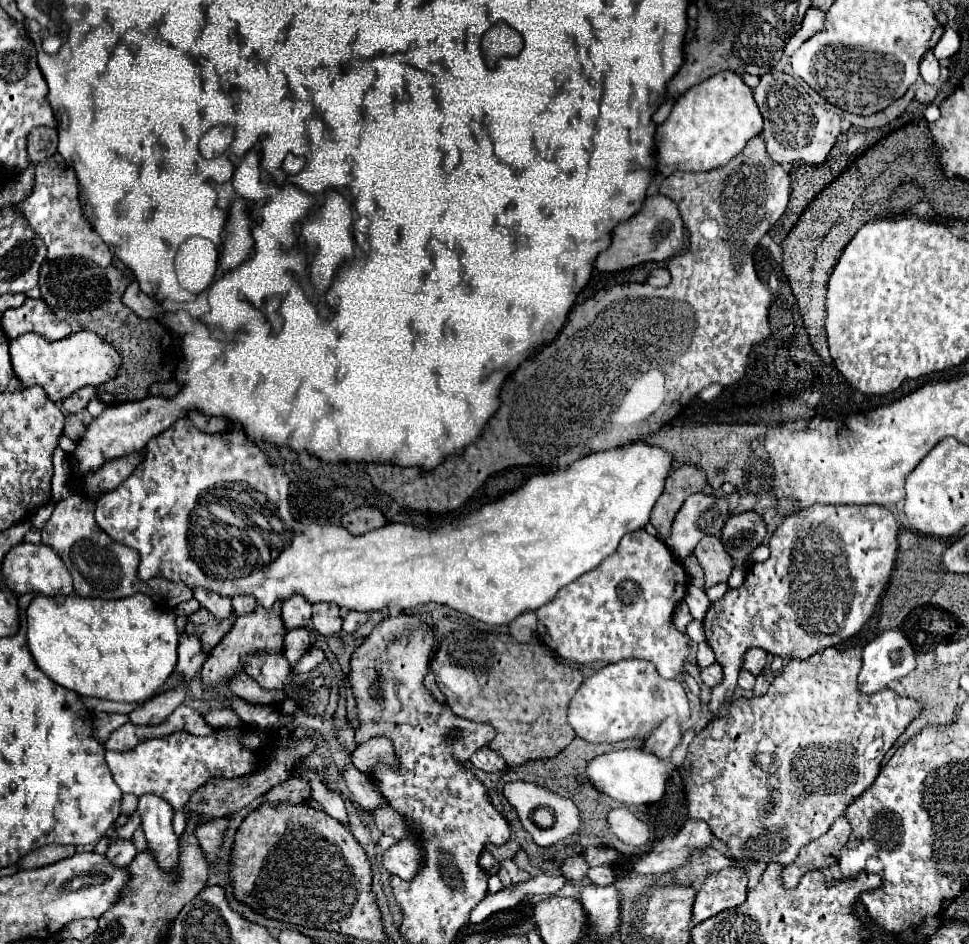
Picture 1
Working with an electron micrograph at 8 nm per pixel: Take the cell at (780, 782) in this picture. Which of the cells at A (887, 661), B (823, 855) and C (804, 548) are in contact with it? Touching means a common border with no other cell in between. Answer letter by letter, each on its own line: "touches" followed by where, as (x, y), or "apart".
A: touches (858, 679)
B: touches (812, 841)
C: touches (814, 653)

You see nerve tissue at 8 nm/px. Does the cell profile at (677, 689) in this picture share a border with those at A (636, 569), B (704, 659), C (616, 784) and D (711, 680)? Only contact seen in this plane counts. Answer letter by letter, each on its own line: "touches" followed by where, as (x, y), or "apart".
A: touches (647, 661)
B: apart
C: touches (653, 754)
D: apart

